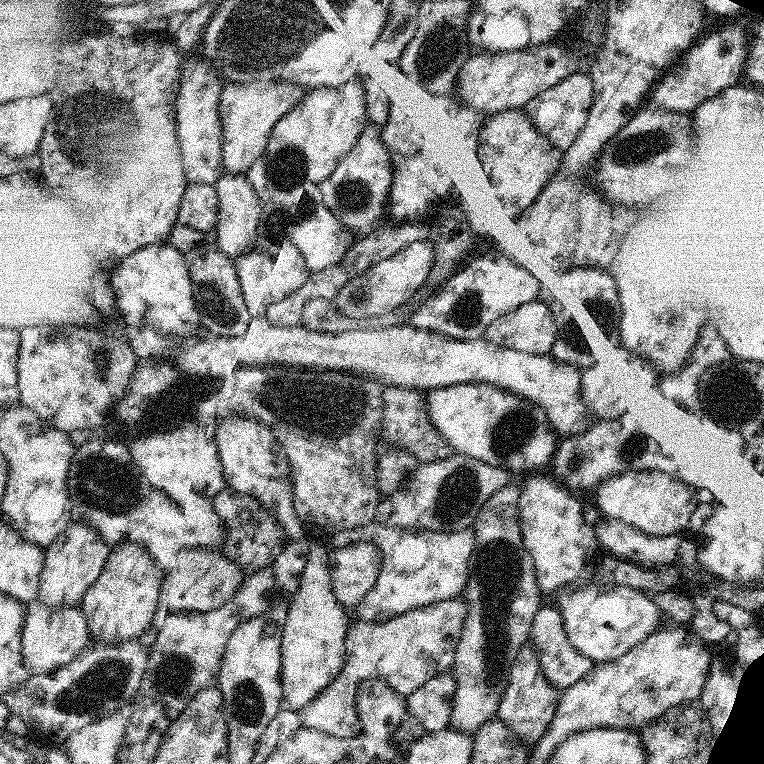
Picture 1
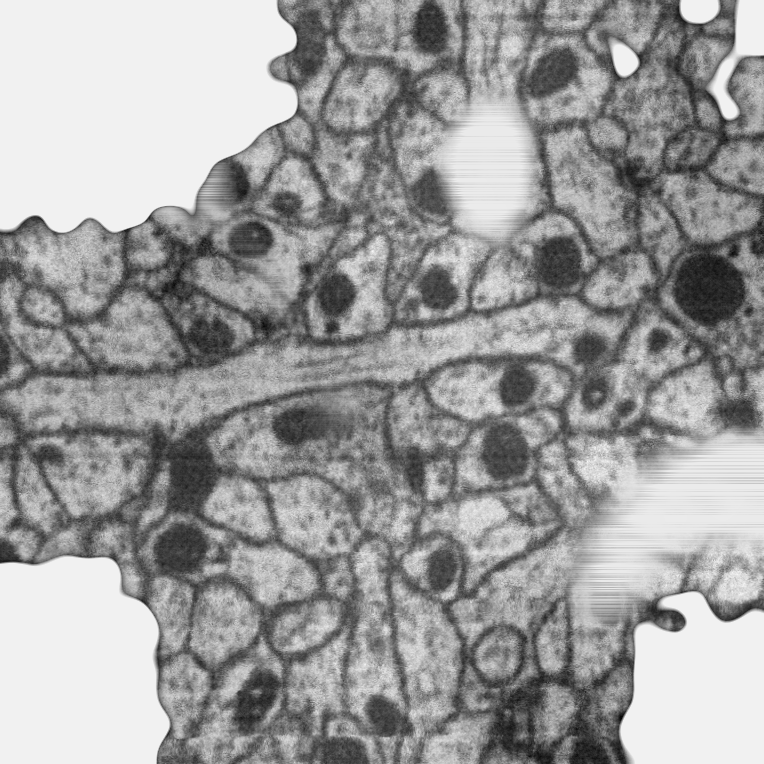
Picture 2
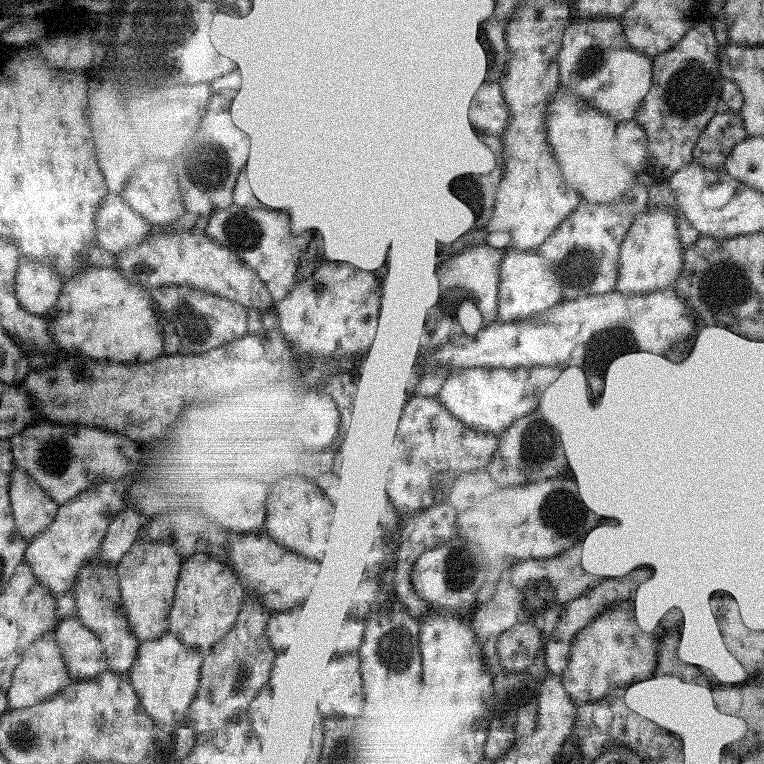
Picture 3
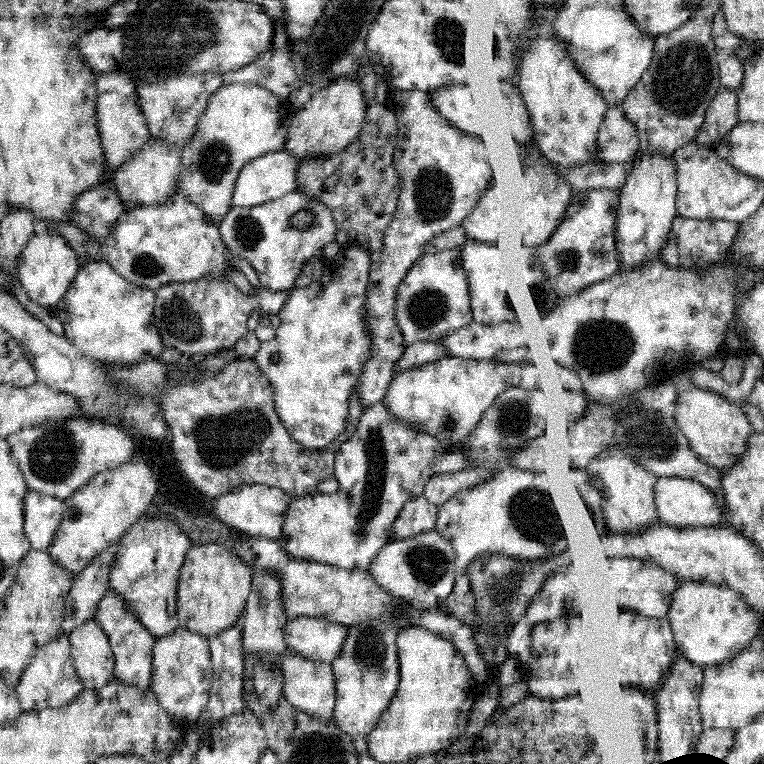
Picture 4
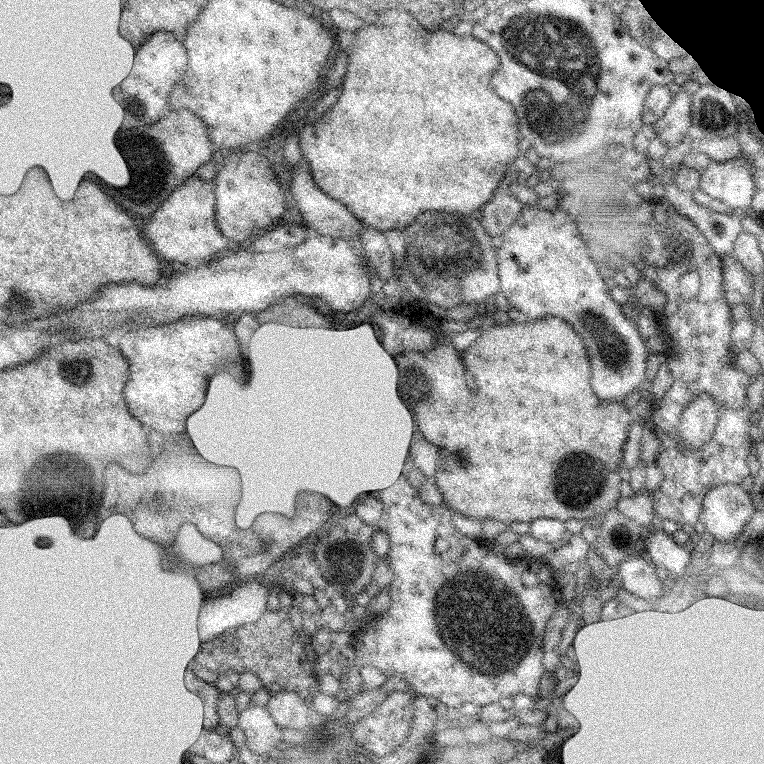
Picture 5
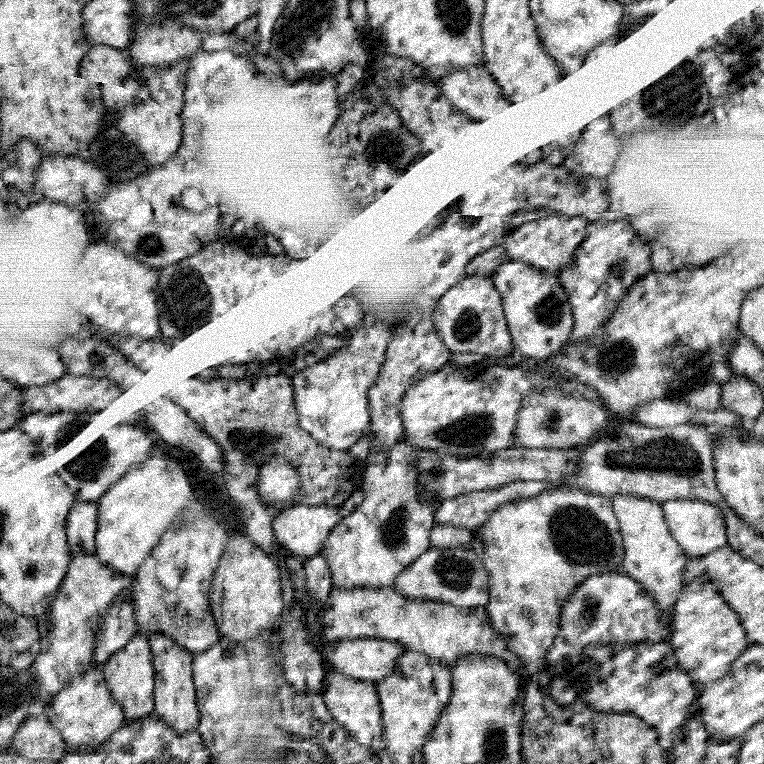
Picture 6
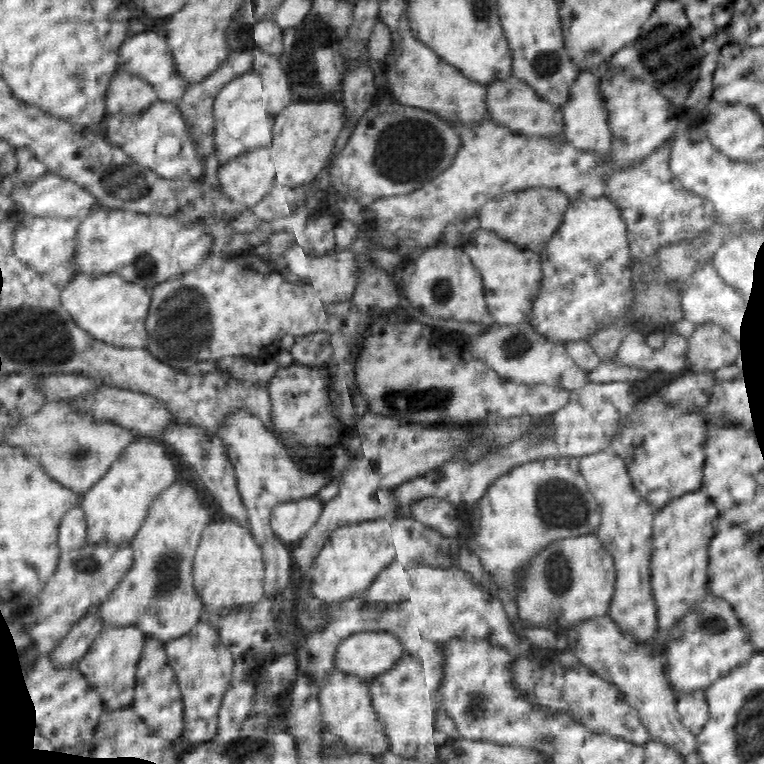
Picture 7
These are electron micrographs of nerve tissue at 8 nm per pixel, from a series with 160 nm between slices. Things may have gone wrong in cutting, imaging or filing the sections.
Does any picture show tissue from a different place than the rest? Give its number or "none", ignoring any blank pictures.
5

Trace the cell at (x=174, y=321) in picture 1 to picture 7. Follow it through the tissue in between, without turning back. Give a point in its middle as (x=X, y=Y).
(x=109, y=308)

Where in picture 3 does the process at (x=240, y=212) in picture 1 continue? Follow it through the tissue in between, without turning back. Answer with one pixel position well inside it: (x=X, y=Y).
(x=153, y=192)

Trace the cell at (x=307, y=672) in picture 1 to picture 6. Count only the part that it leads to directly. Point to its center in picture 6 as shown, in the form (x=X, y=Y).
(x=483, y=725)

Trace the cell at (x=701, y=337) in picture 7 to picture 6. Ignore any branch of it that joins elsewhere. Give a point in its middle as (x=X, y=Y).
(x=740, y=395)

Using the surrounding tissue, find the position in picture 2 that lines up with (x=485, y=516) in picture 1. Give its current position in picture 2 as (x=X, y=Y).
(x=534, y=466)

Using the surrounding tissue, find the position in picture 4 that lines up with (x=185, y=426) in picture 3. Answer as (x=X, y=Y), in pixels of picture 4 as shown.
(x=186, y=431)

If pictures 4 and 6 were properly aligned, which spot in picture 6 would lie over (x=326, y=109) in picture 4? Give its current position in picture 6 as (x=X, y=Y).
(x=309, y=89)

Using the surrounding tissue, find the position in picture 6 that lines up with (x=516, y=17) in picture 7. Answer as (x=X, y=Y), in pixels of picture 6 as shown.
(x=496, y=10)

